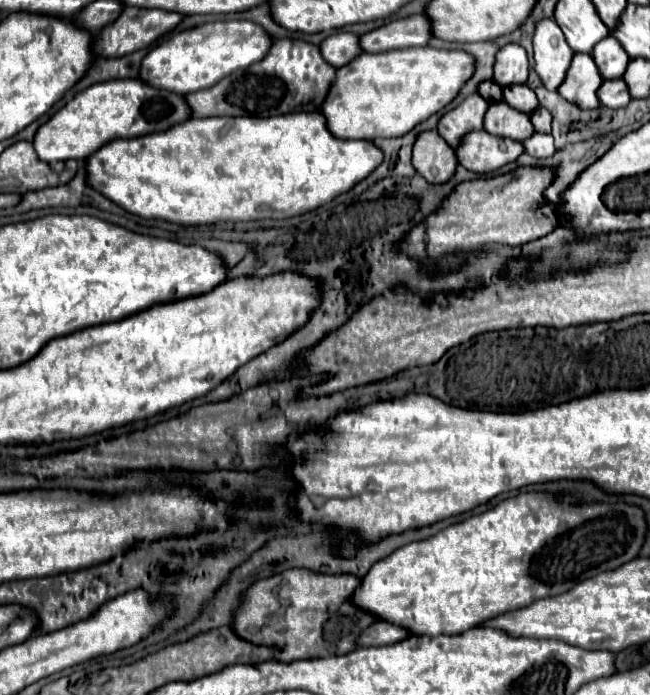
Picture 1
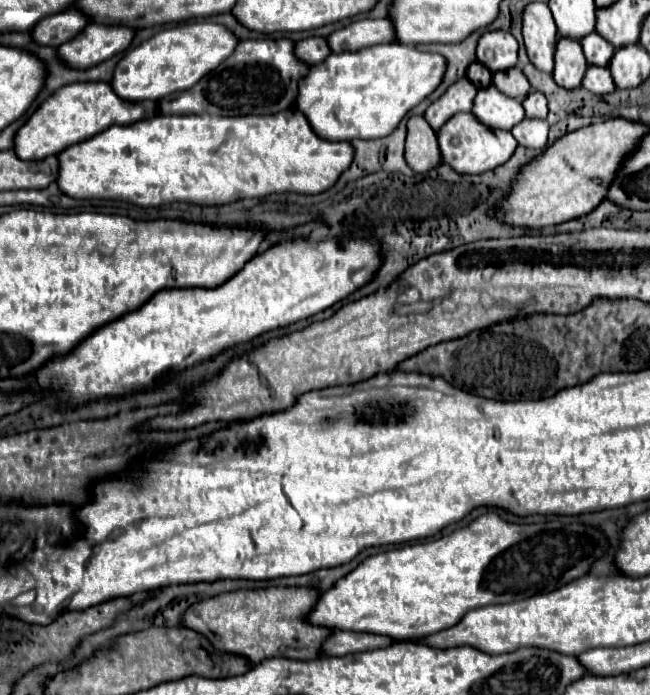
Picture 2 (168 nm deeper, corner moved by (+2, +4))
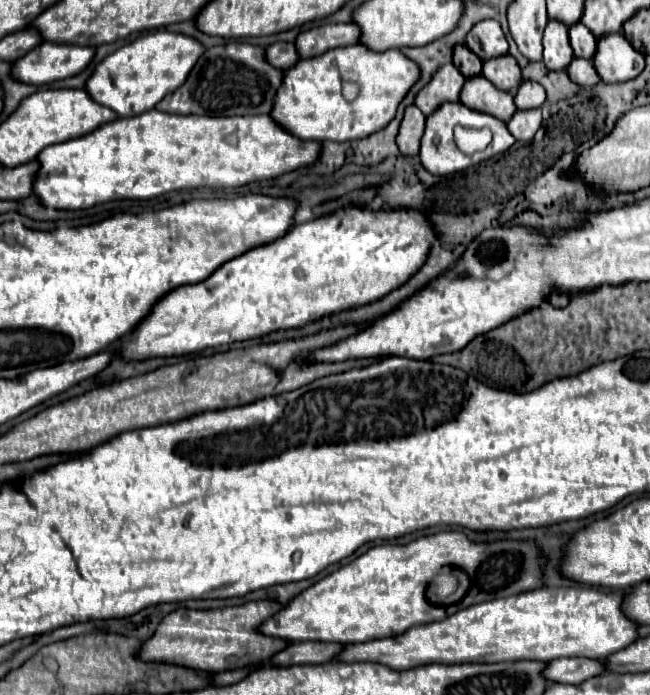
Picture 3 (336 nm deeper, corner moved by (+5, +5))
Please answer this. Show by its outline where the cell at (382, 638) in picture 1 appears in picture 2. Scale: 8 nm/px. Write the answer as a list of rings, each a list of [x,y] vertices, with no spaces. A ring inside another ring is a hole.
[[[335,631],[325,643],[323,643],[323,655],[349,655],[359,651],[371,651],[387,647],[393,639],[387,635],[375,635],[375,633],[355,633],[355,631]]]

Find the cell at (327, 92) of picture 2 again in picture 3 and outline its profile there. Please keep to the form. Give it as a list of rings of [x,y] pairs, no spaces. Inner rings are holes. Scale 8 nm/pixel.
[[[362,44],[334,48],[322,56],[298,60],[294,68],[284,72],[286,76],[282,78],[278,96],[274,96],[274,108],[270,116],[274,116],[274,120],[278,120],[278,124],[282,124],[282,128],[286,128],[292,136],[318,142],[348,142],[378,132],[394,118],[398,104],[420,76],[420,68],[412,60],[406,60],[402,52],[372,52]],[[344,80],[360,84],[360,94],[352,102],[352,110],[350,102],[342,96]]]

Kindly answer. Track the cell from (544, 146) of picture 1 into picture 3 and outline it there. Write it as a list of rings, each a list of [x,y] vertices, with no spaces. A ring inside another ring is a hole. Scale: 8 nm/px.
[[[532,108],[532,110],[516,110],[514,116],[506,124],[508,124],[508,130],[512,132],[512,136],[516,140],[528,142],[538,132],[538,128],[542,124],[542,116],[540,116],[540,110],[538,108]]]

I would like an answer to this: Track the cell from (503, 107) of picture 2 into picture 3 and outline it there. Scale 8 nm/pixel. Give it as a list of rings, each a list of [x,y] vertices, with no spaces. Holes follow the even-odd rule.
[[[474,76],[474,80],[466,80],[460,102],[472,110],[492,114],[504,122],[508,122],[510,116],[516,112],[514,96],[510,92],[494,88],[494,84],[490,84],[484,76]]]

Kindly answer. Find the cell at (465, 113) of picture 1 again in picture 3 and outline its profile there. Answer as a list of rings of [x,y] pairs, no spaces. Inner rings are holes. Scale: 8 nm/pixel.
[[[444,64],[442,68],[438,68],[438,72],[434,72],[432,80],[416,94],[414,104],[422,110],[424,116],[428,116],[436,110],[440,102],[444,100],[456,102],[464,82],[466,82],[464,76],[452,64]]]

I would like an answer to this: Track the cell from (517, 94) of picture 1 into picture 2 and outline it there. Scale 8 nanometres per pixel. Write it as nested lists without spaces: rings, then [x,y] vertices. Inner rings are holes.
[[[519,67],[493,73],[493,85],[501,93],[505,93],[507,97],[513,97],[517,101],[523,101],[529,95],[529,91],[531,91],[529,81],[527,81],[527,77],[523,75],[523,71]]]

